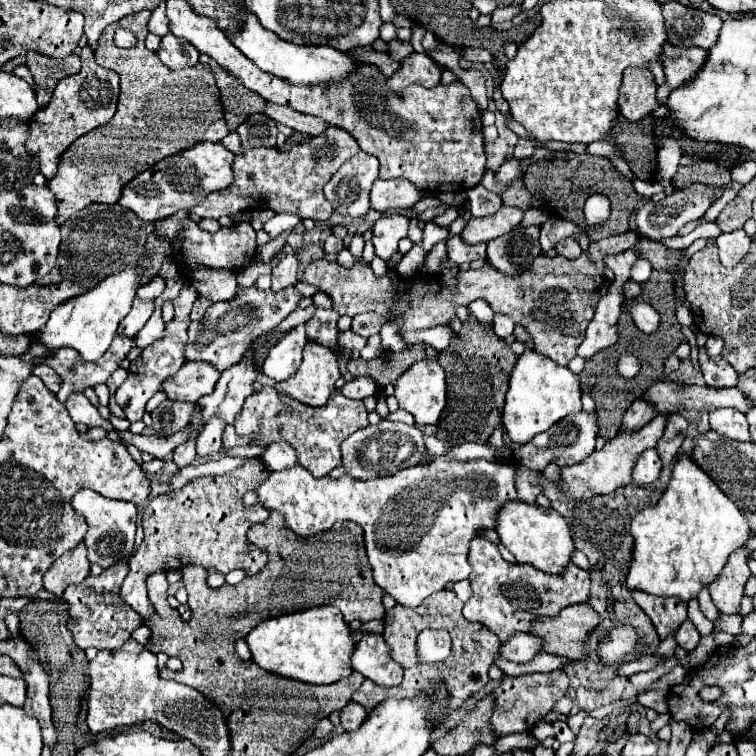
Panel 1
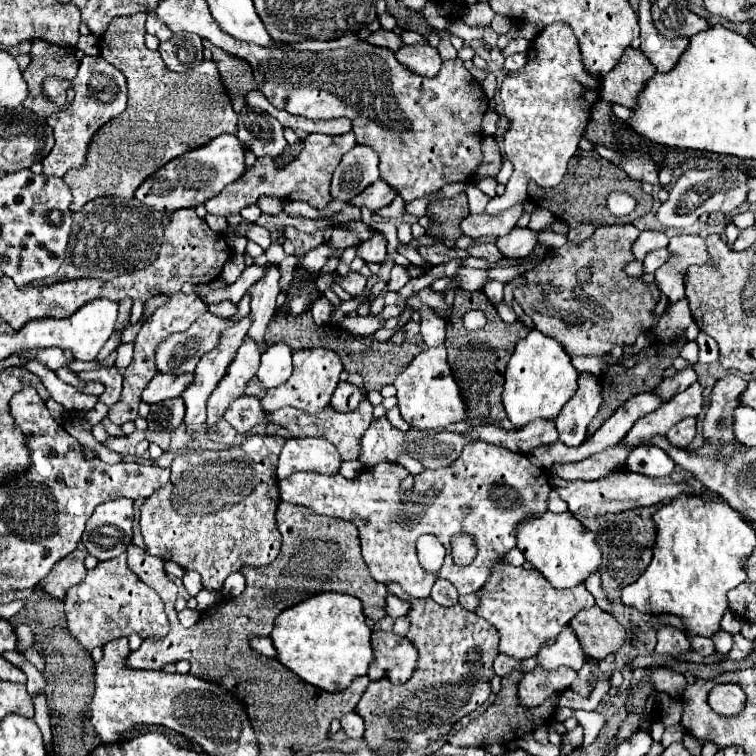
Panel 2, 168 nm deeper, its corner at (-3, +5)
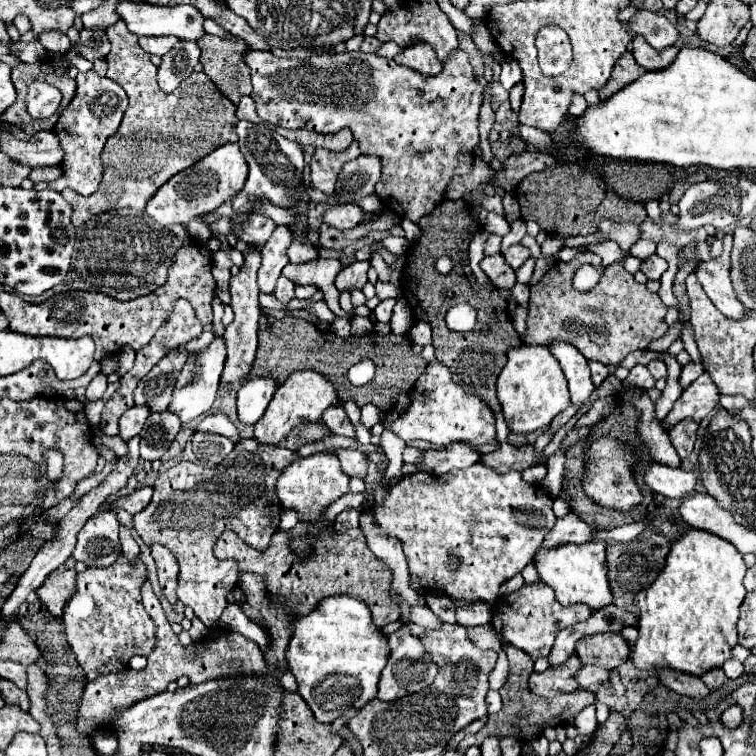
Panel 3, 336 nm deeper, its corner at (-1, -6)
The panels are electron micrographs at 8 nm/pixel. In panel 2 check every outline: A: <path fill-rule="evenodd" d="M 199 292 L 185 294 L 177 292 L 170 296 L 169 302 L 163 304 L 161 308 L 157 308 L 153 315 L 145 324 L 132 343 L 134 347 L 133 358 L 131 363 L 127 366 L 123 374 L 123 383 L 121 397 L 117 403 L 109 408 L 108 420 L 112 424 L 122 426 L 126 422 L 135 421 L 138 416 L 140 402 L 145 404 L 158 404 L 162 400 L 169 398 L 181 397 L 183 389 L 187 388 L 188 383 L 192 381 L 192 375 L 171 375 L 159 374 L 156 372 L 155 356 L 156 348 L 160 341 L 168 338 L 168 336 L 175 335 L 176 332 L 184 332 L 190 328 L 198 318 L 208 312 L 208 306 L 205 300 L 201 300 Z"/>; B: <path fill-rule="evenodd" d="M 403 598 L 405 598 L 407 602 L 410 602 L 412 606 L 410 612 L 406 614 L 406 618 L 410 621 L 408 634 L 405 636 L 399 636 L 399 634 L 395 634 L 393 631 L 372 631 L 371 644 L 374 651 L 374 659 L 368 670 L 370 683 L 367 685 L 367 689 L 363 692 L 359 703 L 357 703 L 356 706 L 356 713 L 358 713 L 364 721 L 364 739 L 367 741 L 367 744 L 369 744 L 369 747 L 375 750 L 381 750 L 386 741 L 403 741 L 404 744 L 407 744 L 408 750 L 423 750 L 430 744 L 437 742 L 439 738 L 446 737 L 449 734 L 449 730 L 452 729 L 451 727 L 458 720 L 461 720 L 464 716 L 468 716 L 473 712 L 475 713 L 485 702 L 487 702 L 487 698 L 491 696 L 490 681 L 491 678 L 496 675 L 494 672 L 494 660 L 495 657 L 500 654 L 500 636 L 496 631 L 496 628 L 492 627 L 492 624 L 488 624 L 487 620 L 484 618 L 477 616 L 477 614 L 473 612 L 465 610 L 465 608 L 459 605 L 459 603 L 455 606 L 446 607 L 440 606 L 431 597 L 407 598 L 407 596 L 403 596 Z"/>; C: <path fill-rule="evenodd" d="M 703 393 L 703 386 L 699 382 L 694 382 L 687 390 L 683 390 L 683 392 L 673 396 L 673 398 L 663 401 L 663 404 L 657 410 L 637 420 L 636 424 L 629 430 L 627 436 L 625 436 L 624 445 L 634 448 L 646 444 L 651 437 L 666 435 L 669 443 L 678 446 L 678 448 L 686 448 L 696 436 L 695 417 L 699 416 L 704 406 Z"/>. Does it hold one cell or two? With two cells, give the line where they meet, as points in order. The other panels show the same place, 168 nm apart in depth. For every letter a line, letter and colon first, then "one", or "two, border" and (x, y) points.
A: two, border (158, 373), (139, 393), (140, 401)
B: two, border (407, 635), (418, 653), (410, 677), (400, 684), (386, 678), (370, 681)
C: two, border (694, 417), (688, 416), (680, 419), (666, 434)

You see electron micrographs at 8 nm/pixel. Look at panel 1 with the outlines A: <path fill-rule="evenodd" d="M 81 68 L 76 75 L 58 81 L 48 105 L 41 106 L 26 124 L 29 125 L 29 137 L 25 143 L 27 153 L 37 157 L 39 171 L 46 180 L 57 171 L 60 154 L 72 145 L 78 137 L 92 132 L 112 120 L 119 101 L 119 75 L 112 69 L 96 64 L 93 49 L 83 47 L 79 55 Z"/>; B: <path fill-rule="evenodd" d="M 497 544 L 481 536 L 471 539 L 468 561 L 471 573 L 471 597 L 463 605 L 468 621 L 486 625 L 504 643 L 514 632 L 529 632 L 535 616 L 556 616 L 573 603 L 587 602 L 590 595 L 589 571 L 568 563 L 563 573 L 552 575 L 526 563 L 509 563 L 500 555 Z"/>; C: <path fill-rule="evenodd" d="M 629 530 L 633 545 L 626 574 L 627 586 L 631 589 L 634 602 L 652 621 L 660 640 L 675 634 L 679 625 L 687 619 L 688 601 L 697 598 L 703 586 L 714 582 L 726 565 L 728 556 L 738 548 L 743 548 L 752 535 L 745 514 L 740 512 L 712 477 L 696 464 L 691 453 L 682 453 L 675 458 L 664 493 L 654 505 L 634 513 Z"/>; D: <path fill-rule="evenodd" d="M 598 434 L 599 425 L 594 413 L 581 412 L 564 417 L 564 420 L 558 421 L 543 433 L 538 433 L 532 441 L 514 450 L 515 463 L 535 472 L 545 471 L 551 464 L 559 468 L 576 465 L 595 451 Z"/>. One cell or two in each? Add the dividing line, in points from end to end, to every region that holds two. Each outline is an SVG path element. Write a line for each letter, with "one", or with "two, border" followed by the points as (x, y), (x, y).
A: one
B: one
C: two, border (631, 590), (633, 588), (640, 588), (651, 594), (675, 596), (687, 602)
D: one

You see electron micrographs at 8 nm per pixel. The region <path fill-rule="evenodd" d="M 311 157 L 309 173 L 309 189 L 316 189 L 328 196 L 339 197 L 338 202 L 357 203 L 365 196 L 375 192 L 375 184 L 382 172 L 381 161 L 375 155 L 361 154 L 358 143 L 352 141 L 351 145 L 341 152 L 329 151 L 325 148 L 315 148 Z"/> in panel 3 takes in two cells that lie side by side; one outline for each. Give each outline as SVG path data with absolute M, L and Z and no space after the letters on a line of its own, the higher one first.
M352 141L351 145L341 152L329 151L325 148L315 148L311 157L309 173L309 189L316 189L332 196L335 192L335 182L339 170L345 163L361 155L358 143Z
M361 154L344 164L335 182L334 196L338 202L357 203L375 192L382 172L381 161L375 155Z

